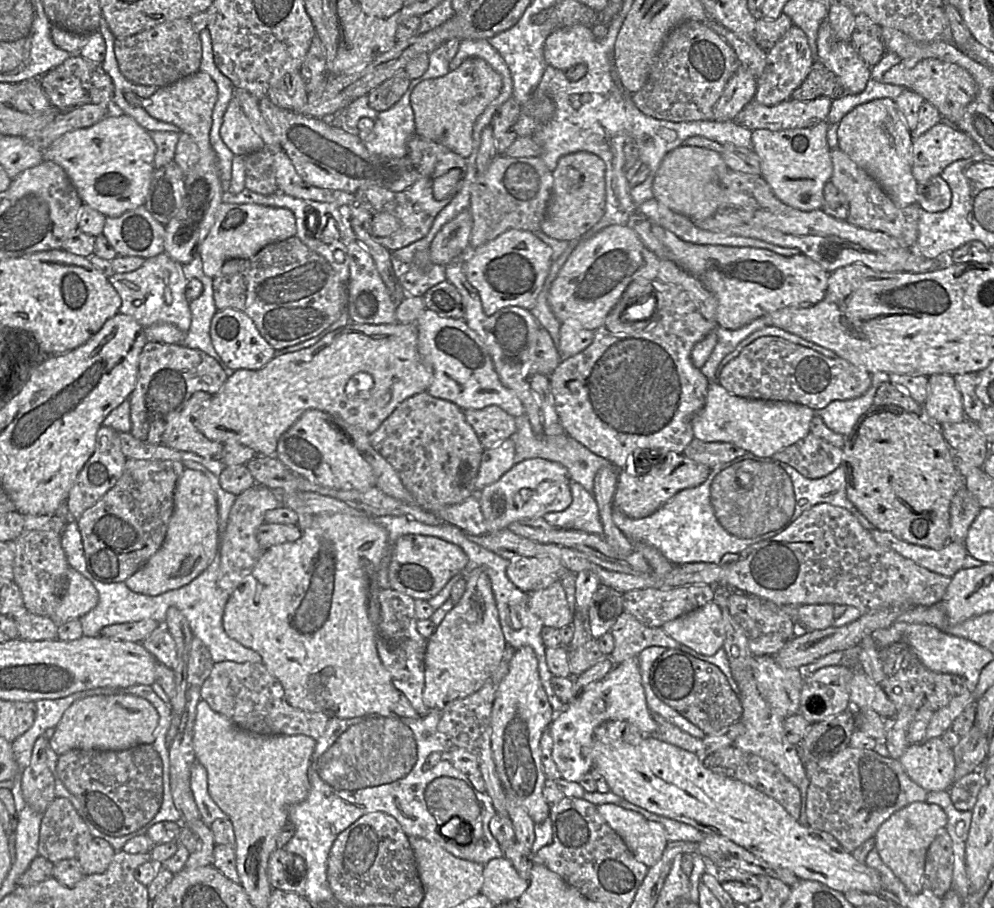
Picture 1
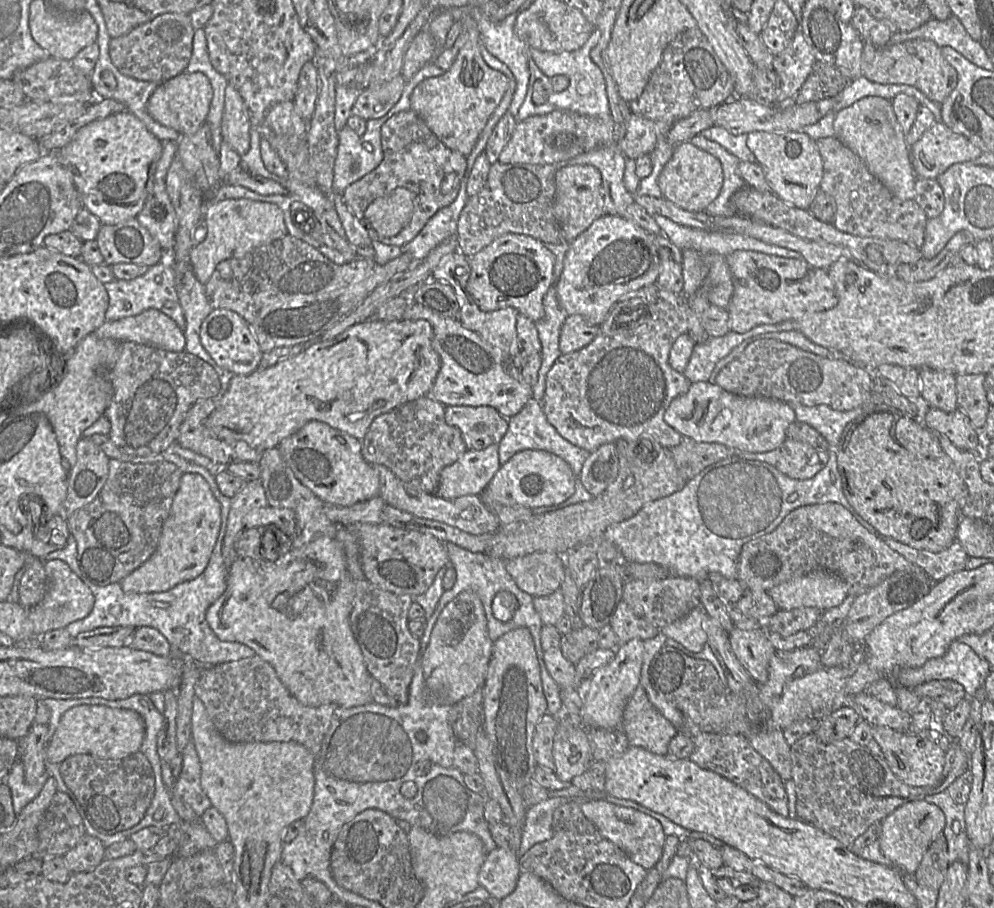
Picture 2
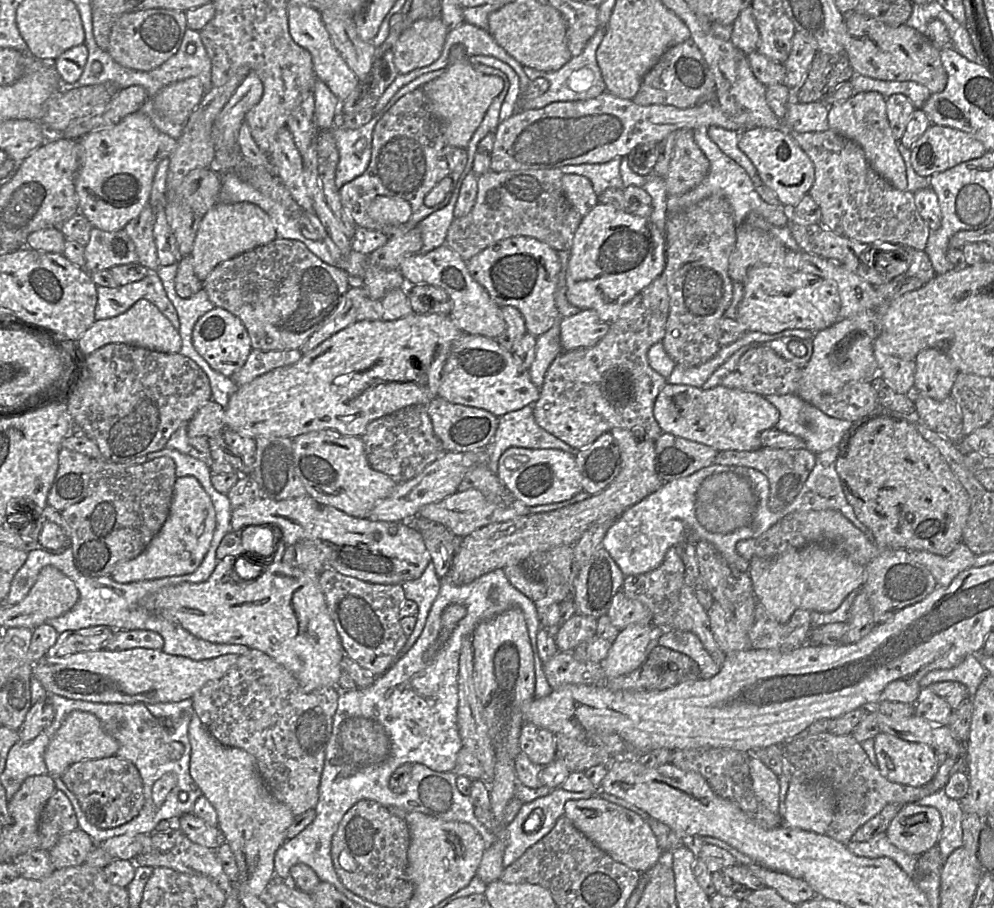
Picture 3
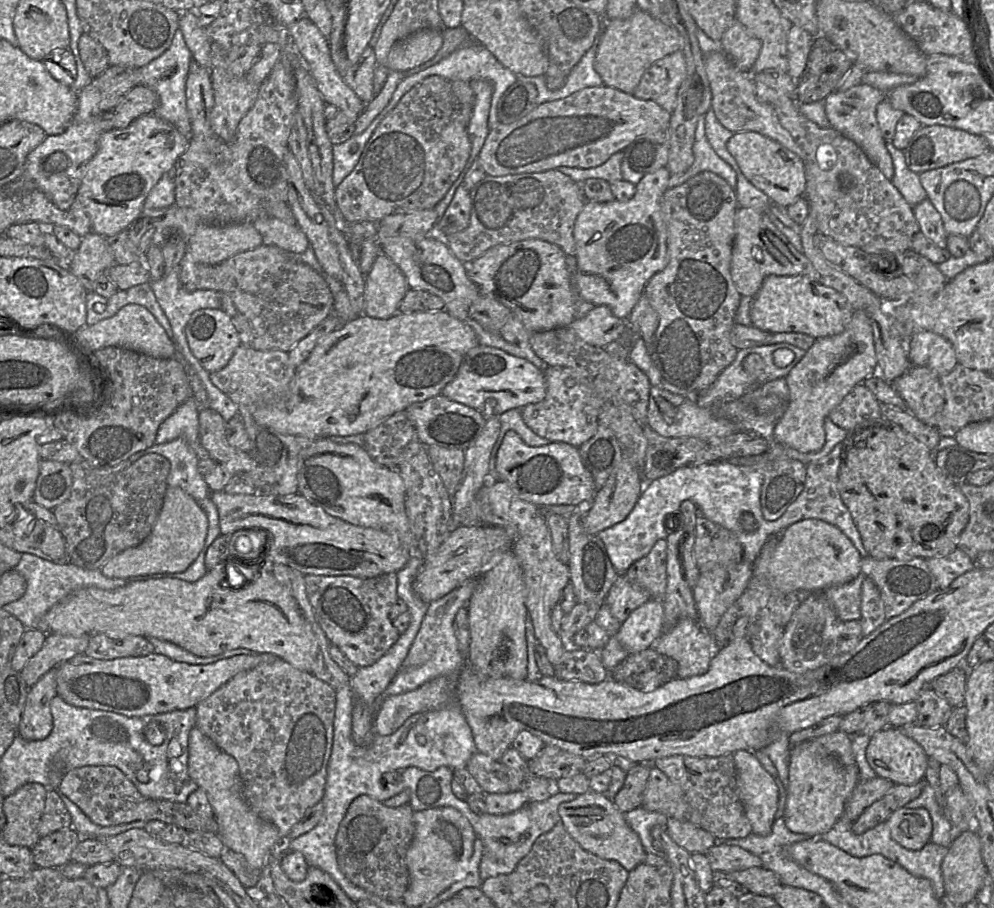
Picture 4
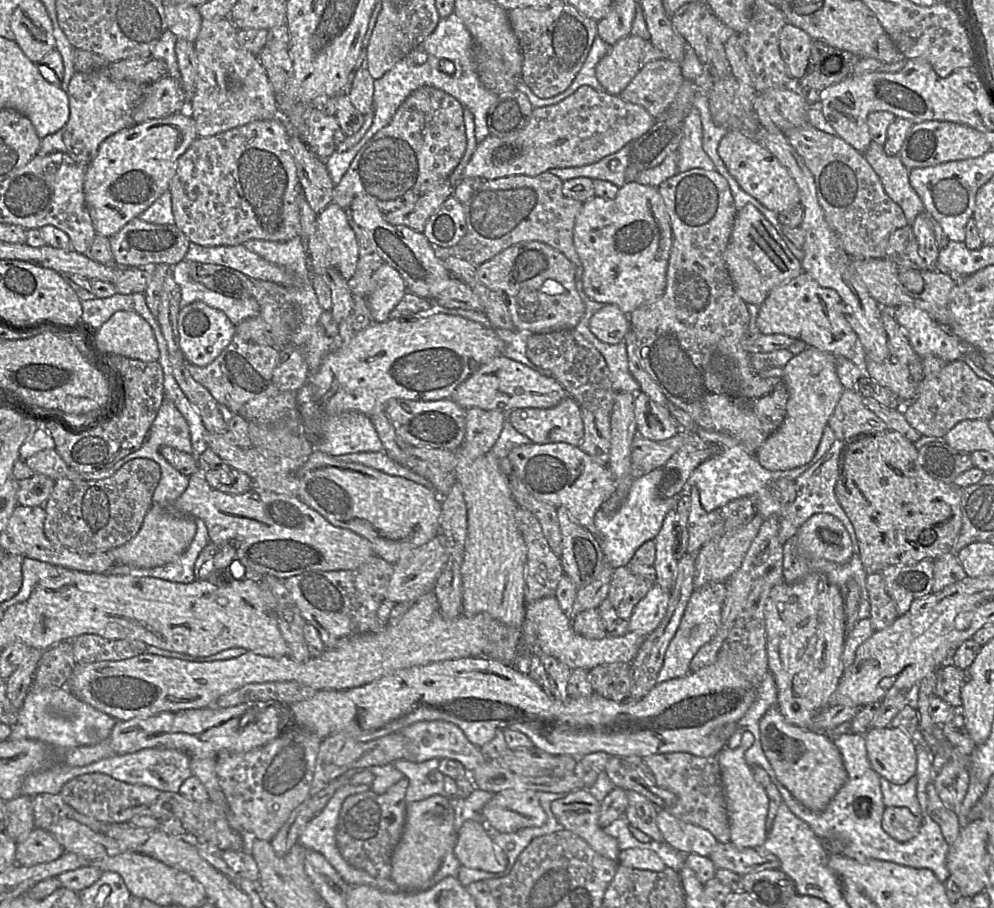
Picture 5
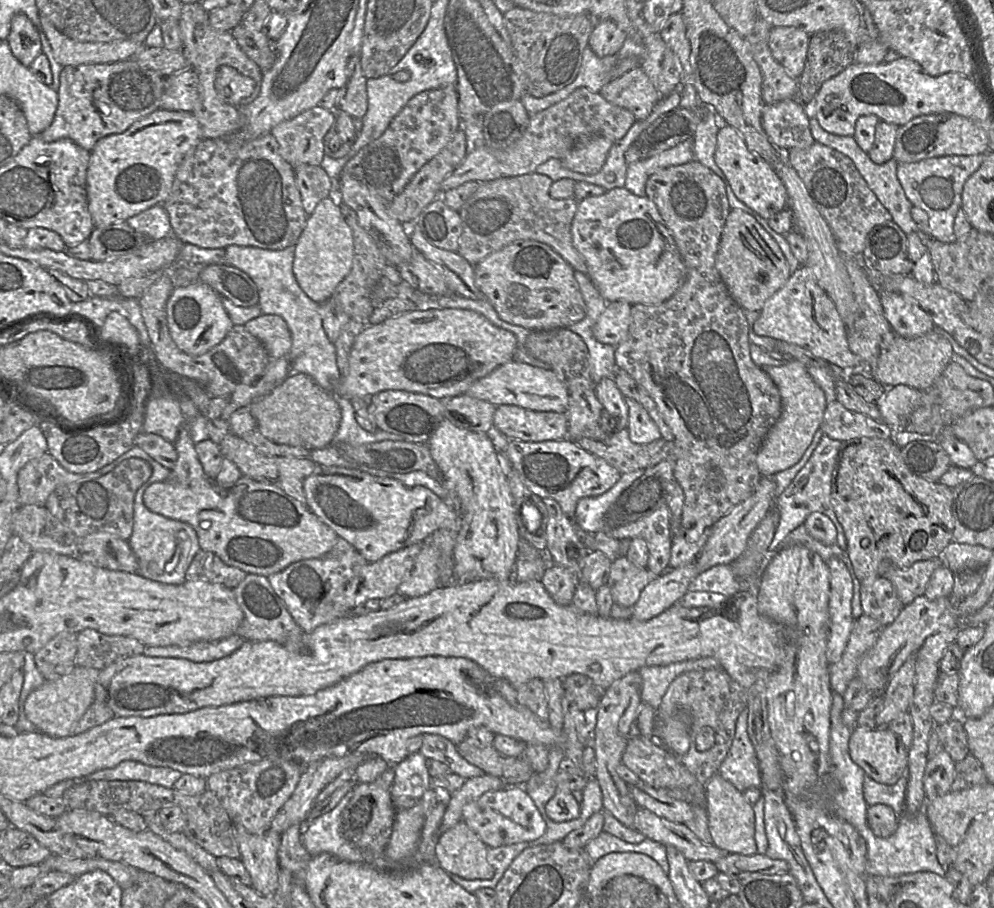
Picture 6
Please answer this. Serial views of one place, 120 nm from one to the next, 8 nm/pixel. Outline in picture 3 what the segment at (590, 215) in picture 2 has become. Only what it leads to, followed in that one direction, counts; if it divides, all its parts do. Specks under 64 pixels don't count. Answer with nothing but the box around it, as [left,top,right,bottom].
[562,174,599,217]

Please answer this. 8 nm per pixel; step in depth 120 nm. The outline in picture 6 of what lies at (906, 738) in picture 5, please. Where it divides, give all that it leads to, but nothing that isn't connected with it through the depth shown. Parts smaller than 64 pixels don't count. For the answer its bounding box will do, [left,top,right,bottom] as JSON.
[849,725,908,785]

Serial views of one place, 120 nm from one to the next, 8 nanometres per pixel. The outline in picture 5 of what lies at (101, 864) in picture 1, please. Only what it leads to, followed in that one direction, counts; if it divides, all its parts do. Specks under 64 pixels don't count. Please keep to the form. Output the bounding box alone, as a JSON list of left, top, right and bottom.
[15,828,65,866]

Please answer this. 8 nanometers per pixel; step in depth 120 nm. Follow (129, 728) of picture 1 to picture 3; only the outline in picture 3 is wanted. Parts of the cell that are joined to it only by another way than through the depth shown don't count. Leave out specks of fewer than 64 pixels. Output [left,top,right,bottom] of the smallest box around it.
[44,710,119,777]

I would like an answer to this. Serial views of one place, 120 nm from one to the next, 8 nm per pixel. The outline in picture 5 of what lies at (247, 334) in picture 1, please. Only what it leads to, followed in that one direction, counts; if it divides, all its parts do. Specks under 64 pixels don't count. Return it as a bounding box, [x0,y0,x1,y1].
[178,301,236,366]

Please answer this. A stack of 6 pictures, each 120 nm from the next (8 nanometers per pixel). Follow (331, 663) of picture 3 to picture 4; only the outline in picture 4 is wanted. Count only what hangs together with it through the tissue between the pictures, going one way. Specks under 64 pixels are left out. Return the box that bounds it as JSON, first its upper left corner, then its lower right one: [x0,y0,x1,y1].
[38,562,316,674]

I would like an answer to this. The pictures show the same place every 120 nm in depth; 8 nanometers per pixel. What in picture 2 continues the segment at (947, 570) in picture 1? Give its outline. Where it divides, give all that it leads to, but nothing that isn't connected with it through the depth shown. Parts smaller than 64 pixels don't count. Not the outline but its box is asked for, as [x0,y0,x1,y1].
[883,538,969,583]

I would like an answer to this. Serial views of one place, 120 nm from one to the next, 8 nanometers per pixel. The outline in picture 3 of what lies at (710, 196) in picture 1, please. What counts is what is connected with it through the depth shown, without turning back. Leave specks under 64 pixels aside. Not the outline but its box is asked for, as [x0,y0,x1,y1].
[664,130,709,197]

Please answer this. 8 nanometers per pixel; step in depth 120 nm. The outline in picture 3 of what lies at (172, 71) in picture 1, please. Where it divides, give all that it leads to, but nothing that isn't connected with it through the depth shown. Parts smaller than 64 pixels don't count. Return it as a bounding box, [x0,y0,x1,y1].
[108,8,187,71]

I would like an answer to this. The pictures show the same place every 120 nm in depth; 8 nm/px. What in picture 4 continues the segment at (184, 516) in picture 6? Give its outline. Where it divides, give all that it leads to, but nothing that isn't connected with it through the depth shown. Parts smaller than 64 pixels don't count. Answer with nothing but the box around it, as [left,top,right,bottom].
[211,491,411,578]

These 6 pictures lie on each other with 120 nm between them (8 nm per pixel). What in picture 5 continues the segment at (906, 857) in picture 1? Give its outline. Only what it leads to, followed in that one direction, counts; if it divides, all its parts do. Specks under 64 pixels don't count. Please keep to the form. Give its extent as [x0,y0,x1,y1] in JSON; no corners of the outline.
[882,807,922,842]

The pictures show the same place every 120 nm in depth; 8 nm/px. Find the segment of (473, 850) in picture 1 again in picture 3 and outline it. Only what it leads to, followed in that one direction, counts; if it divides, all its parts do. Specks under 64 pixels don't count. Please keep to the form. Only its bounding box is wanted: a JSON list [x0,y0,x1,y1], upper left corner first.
[396,763,496,848]

